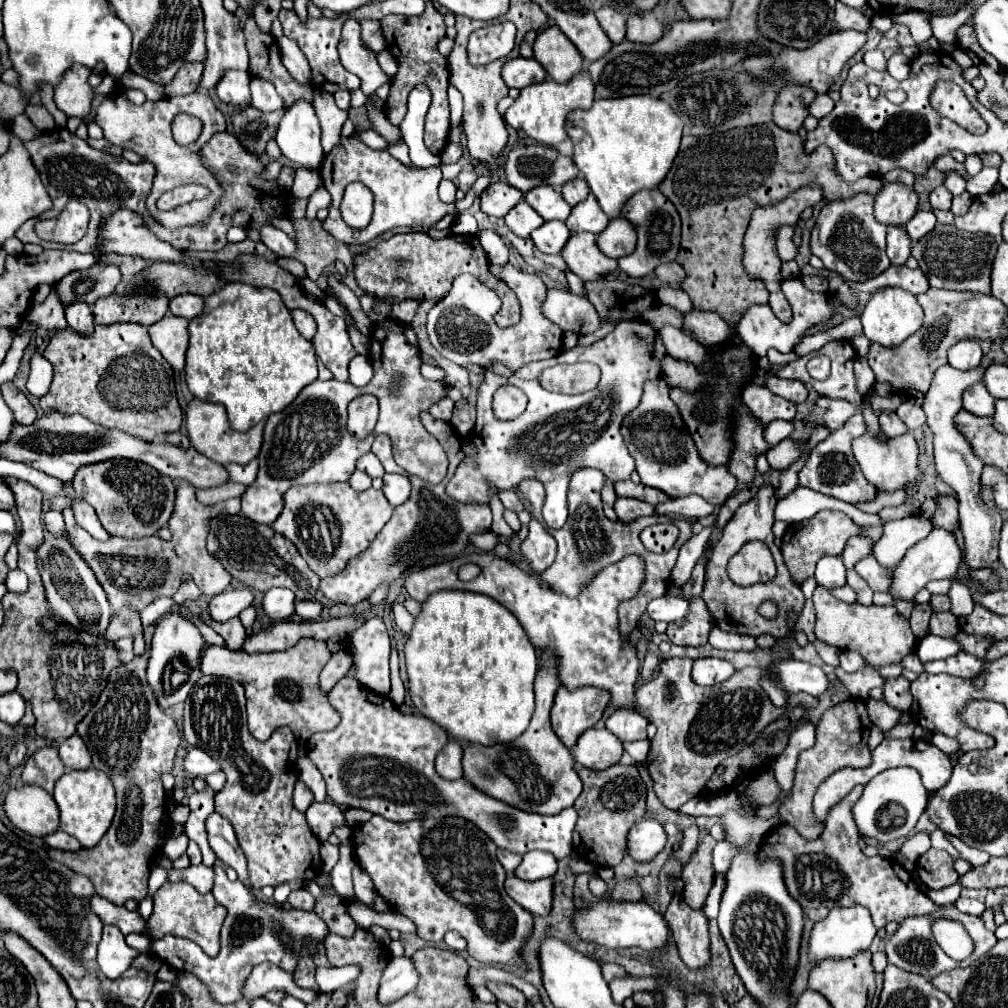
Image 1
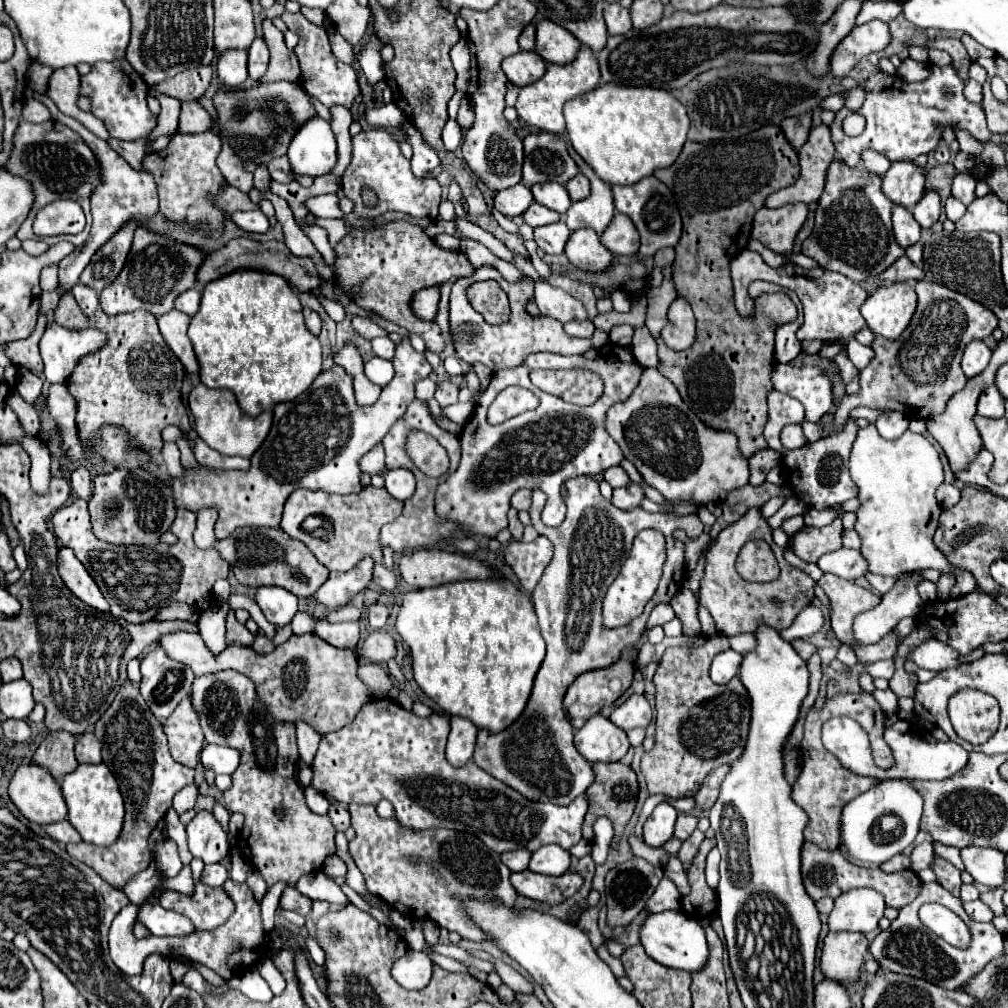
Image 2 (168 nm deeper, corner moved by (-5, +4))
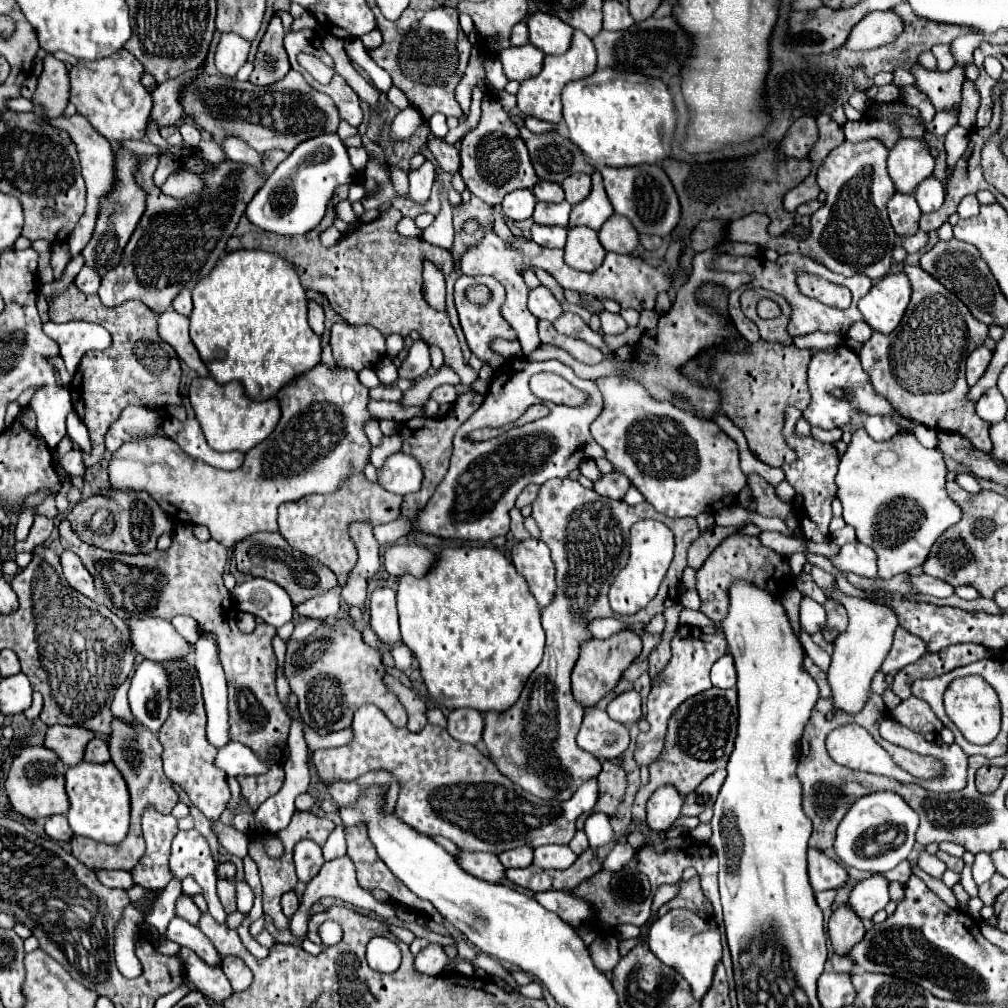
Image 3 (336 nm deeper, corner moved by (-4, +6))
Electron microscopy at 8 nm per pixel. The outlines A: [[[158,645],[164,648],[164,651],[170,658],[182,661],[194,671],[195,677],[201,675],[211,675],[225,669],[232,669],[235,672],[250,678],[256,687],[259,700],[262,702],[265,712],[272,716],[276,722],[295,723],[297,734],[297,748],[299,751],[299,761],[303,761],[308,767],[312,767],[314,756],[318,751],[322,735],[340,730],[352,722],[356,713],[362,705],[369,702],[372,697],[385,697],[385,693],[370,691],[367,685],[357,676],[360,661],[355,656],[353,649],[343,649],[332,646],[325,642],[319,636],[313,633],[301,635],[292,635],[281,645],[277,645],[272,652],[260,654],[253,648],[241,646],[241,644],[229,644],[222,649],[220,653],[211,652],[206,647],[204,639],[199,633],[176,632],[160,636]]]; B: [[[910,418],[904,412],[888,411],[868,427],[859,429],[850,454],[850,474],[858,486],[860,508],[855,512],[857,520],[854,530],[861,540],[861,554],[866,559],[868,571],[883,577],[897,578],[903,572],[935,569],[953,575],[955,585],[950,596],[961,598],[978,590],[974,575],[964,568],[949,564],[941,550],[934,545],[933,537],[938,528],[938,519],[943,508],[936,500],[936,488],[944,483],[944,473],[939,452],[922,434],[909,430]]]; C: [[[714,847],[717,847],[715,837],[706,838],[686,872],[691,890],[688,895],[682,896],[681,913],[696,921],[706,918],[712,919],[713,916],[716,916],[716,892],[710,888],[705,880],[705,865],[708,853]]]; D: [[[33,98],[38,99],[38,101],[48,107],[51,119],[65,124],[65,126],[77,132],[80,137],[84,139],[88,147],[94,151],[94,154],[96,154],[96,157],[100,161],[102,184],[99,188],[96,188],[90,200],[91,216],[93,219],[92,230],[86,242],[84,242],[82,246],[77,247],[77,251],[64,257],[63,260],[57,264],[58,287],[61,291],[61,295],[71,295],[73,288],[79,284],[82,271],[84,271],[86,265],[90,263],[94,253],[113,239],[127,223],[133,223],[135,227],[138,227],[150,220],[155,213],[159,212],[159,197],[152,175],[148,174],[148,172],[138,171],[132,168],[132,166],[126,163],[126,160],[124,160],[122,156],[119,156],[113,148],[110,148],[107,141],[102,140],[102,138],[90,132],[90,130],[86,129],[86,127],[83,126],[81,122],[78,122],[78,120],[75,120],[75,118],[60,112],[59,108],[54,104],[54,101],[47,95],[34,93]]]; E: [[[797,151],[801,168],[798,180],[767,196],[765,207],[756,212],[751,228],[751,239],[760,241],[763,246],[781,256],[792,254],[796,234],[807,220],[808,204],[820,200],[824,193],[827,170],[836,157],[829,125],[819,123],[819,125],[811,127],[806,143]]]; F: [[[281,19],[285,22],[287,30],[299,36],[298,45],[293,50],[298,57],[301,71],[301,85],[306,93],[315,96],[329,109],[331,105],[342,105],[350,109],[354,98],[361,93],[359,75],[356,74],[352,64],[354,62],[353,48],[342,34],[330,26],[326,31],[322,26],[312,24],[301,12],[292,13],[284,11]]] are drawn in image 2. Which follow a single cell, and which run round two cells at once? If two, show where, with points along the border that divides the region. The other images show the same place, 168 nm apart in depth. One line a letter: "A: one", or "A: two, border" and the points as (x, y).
A: two, border (294, 722), (296, 720), (305, 721), (321, 735)
B: two, border (875, 424), (877, 431), (887, 439), (895, 439), (908, 429)
C: one
D: one
E: two, border (807, 205), (802, 201), (797, 201), (780, 207), (765, 207)
F: two, border (327, 31), (331, 51), (340, 60), (351, 66)

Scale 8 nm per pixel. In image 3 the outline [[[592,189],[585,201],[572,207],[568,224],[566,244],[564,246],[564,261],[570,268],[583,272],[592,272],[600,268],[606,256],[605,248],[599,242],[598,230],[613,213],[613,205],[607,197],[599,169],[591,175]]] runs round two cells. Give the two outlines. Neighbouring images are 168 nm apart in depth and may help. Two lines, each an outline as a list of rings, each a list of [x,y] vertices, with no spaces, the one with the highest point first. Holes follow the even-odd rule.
[[[599,169],[591,175],[591,178],[591,193],[588,198],[585,198],[585,201],[572,207],[568,228],[587,226],[587,228],[598,231],[614,213]]]
[[[587,226],[568,228],[564,261],[570,268],[592,272],[600,268],[605,256],[606,251],[599,242],[598,231]]]

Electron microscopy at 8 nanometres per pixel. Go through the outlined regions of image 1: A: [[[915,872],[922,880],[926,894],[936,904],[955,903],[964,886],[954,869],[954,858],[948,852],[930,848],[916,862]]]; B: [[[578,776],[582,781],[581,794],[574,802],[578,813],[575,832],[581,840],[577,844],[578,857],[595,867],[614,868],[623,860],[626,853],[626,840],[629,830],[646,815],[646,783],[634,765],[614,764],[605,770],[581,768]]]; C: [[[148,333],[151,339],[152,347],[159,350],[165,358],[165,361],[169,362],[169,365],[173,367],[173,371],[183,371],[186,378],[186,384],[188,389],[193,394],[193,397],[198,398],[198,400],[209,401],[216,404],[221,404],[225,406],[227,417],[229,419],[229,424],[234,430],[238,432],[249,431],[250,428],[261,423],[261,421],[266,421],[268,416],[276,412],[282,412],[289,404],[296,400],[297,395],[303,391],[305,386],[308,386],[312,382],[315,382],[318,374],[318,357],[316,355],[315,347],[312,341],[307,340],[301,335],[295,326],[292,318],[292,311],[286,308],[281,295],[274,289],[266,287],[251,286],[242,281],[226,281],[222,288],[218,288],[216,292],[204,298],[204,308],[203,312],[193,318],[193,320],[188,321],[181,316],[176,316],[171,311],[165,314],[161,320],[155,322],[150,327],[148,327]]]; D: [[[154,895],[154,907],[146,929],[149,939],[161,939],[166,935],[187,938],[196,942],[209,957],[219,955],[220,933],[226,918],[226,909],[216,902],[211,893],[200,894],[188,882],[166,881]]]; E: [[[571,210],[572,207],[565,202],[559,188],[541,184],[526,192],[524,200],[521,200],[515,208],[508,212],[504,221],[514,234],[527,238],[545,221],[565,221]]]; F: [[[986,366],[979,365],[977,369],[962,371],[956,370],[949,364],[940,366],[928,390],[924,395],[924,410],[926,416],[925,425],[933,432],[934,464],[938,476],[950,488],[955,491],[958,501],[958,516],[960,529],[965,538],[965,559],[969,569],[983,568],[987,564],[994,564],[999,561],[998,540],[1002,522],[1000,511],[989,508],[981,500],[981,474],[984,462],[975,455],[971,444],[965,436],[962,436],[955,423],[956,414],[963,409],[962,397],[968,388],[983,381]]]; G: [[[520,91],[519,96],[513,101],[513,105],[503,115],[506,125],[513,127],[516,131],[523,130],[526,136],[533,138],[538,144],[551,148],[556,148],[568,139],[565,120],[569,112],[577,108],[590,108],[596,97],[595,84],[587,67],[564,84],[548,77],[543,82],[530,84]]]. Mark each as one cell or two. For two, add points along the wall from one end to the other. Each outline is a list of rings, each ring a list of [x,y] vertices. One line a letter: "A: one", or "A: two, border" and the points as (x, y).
A: two, border (957, 881), (939, 889), (928, 888), (926, 890)
B: one
C: two, border (189, 321), (186, 326), (188, 336), (183, 371)
D: one
E: two, border (525, 199), (535, 211), (546, 220)
F: one
G: one

